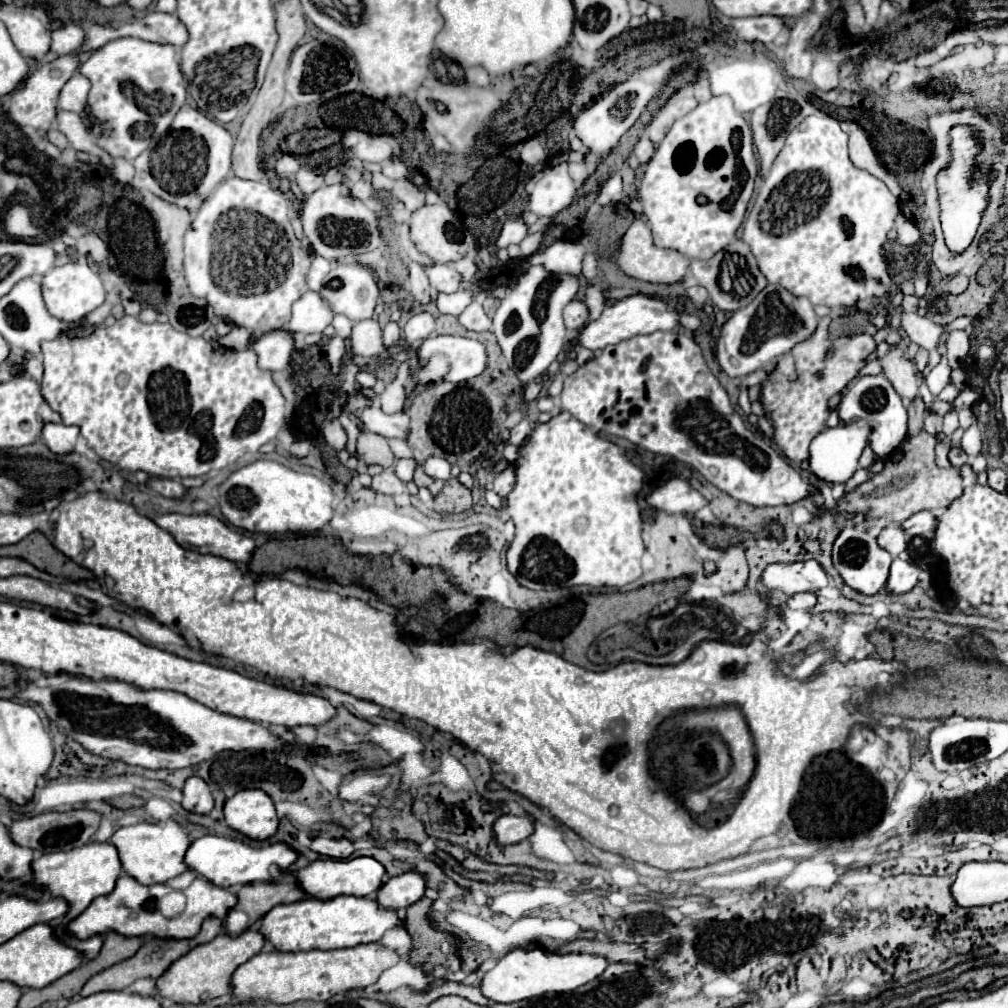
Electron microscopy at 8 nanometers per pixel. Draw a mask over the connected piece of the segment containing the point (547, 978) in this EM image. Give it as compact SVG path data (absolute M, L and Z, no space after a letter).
M513 949L497 961L497 965L487 971L481 979L481 993L497 1003L513 1003L521 999L539 997L543 993L563 993L573 991L593 979L597 979L609 965L609 959L593 953L553 953L545 949Z

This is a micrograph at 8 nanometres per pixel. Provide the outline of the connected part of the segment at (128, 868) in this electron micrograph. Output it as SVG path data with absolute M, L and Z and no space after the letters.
M173 819L163 821L163 823L145 821L145 823L121 827L113 833L111 841L119 849L119 857L123 861L123 871L143 885L167 883L169 879L175 879L181 873L185 873L187 871L185 853L193 843L189 833Z

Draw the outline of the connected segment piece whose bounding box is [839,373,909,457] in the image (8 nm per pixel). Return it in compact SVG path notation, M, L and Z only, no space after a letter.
M883 373L865 375L865 377L857 379L857 383L843 395L843 399L839 403L839 417L845 423L849 423L853 419L863 419L871 425L869 447L873 449L873 453L877 457L887 457L891 451L895 451L899 447L899 443L905 439L907 429L909 429L907 409Z

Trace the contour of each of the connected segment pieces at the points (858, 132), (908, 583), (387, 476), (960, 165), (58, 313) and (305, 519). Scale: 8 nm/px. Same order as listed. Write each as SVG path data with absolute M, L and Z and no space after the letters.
M843 121L843 129L849 133L849 157L855 163L855 167L867 169L877 175L877 171L881 169L881 161L869 141L867 131L853 121Z
M893 559L887 589L891 589L893 593L907 593L919 583L919 575L921 575L921 567L915 565L913 561Z
M385 469L383 473L373 477L371 489L377 491L377 493L383 493L383 495L395 495L395 493L405 491L405 483L391 469Z
M955 125L949 129L949 163L937 173L939 219L945 245L951 253L963 253L975 239L983 213L989 205L989 189L993 183L993 167L979 163L985 139L975 133L973 125Z
M71 261L63 267L55 267L53 271L49 271L43 281L43 301L47 305L47 311L53 317L59 317L61 321L81 321L83 317L87 317L91 311L95 311L97 307L103 305L105 301L105 289L103 283L97 275L97 271L93 271L93 267L89 267L87 263L79 263L79 261Z
M259 459L237 469L219 485L219 507L231 525L247 531L313 533L323 529L333 517L333 491L311 473L297 473L277 461Z

